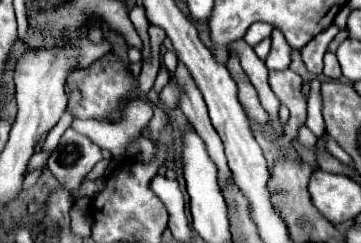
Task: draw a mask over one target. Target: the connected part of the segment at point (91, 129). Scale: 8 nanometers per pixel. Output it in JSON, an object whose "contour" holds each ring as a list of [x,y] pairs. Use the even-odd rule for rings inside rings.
{"contour":[[[143,98],[131,100],[119,122],[99,122],[99,120],[73,120],[71,128],[99,148],[105,148],[113,154],[113,158],[123,158],[129,142],[141,136],[141,130],[153,116],[153,105]]]}

